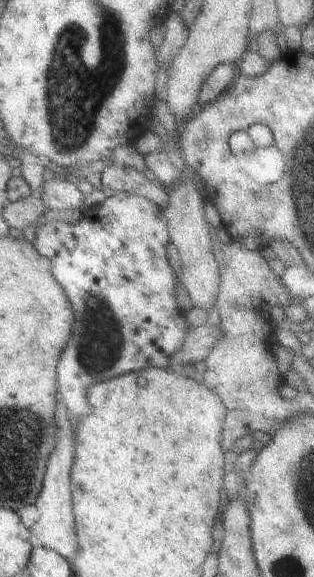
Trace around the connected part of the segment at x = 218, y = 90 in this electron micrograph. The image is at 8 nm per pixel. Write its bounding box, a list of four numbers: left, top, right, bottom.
[196,63,240,112]

